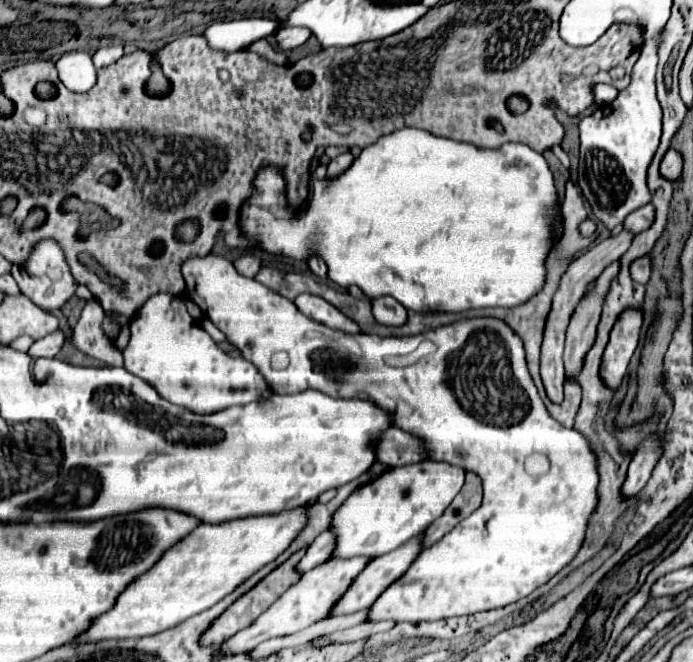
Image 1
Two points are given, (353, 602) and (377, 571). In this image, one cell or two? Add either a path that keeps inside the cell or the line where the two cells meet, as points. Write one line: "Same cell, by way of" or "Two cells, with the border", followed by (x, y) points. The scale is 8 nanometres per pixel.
Same cell, by way of (353, 599)

